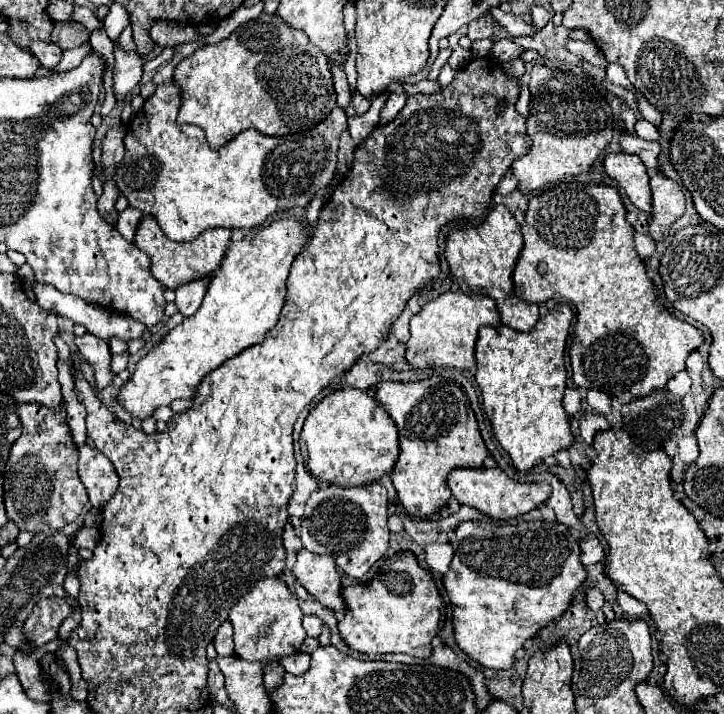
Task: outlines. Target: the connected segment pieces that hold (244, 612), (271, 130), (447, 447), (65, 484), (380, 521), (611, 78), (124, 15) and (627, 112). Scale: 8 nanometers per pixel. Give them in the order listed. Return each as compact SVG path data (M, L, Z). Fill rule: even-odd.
M279 578L259 580L229 612L229 620L235 630L235 654L249 662L263 664L265 676L265 692L273 694L283 684L285 670L279 664L279 658L291 656L295 652L295 644L303 644L305 630L301 626L303 612L299 608L297 598Z
M261 12L259 18L241 24L229 38L215 46L201 46L181 60L173 72L173 82L181 90L181 108L177 124L195 124L205 130L213 150L233 140L247 128L257 128L267 136L285 136L305 132L325 120L335 108L335 90L329 64L317 46L313 46L303 30L293 30L281 22L277 14Z
M435 376L421 382L381 382L375 390L375 400L385 412L389 412L389 416L399 428L401 454L391 472L397 496L409 514L429 518L431 514L447 506L447 500L451 498L451 490L447 486L449 472L455 468L479 468L487 456L487 448L479 434L477 418L469 406L469 398L457 382Z
M19 404L17 414L23 424L23 436L11 446L9 466L5 470L5 508L9 520L13 520L19 530L43 532L61 530L65 524L77 520L77 446L71 440L69 426L65 422L65 408L61 412L45 410L37 404Z
M373 482L369 486L359 486L359 488L341 488L341 486L323 486L315 490L305 508L305 518L301 522L301 540L303 548L313 552L313 554L327 554L335 558L337 568L353 578L361 578L369 572L369 568L385 556L389 548L389 528L387 528L387 490Z
M607 62L605 78L607 78L607 82L611 82L611 84L615 84L615 86L623 86L623 88L627 88L627 90L633 90L633 92L637 94L635 86L629 82L625 70L623 70L619 64Z
M111 4L111 10L109 10L109 14L105 16L105 20L103 20L103 26L105 26L105 32L107 32L107 36L111 38L111 40L115 40L121 32L123 32L123 28L125 26L129 26L129 12L121 6L121 4Z
M625 103L622 104L621 107L621 118L624 122L624 128L631 132L631 134L635 134L634 125L637 121L636 115L632 109L630 109Z

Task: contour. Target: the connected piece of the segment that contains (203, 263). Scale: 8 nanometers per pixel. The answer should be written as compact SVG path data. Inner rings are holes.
M145 214L141 218L141 222L137 226L137 232L135 232L135 246L149 256L149 260L151 260L151 274L165 288L171 288L171 290L175 290L177 286L181 286L185 282L191 282L195 278L203 278L209 272L215 272L219 268L219 264L221 264L221 258L223 258L229 242L231 242L231 230L225 230L225 228L205 230L191 242L169 240L161 232L157 220L151 214Z

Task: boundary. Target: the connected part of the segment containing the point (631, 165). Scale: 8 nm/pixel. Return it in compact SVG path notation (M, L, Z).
M607 154L603 160L605 172L611 180L617 182L619 188L625 190L629 200L643 212L651 212L651 190L649 190L649 174L647 166L635 154Z

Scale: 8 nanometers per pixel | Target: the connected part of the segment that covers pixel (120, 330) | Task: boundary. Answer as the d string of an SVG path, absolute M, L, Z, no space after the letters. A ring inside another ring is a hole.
M33 284L33 292L35 292L35 298L37 298L37 304L43 308L43 310L49 310L49 312L55 312L59 316L65 316L69 320L73 320L75 324L83 324L87 328L89 334L97 334L99 338L111 338L111 336L117 336L121 340L131 340L131 338L141 338L143 330L145 330L145 324L133 320L129 314L107 314L101 306L95 306L95 304L87 304L83 302L81 298L73 296L73 294L63 294L59 292L57 288L53 286L43 286L43 284Z

